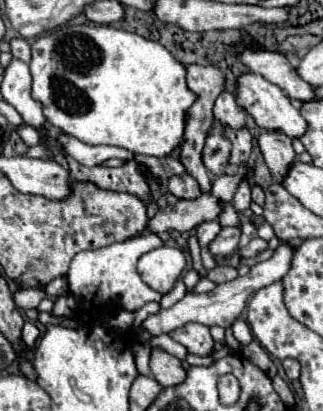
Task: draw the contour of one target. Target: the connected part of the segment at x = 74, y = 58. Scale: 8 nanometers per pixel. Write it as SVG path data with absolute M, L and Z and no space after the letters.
M61 25L33 43L33 59L29 63L33 75L33 99L43 103L43 115L63 133L77 137L89 145L115 145L135 155L167 157L185 141L185 111L197 101L187 87L187 69L161 43L149 41L137 33L129 33L111 25Z

